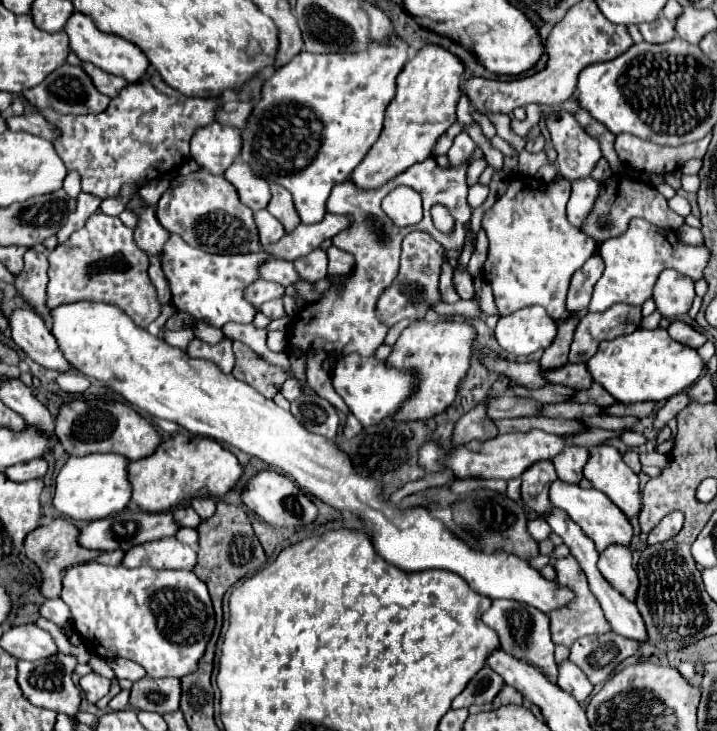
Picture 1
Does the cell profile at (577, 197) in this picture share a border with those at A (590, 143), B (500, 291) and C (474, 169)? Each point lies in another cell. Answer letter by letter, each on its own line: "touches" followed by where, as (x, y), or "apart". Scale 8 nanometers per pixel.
A: touches (580, 178)
B: touches (565, 209)
C: apart

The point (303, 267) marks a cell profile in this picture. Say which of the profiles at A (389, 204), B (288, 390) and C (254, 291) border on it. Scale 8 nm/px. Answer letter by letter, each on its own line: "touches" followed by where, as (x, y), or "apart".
A: apart
B: apart
C: apart

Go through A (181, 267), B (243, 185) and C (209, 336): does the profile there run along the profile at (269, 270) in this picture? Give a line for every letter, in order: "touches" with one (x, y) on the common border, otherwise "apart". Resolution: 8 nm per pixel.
A: touches (262, 265)
B: apart
C: apart

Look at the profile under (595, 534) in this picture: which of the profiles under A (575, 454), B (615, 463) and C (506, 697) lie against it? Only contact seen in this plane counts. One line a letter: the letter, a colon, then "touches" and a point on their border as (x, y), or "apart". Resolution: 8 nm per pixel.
A: touches (566, 482)
B: touches (612, 501)
C: apart

